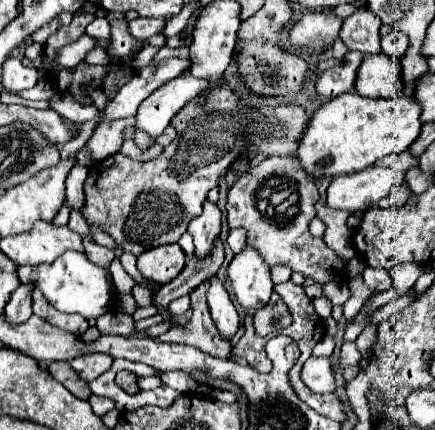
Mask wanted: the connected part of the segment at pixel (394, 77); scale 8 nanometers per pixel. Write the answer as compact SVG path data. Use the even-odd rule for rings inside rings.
M383 52L371 54L357 72L355 88L365 98L393 98L403 92L401 68Z

